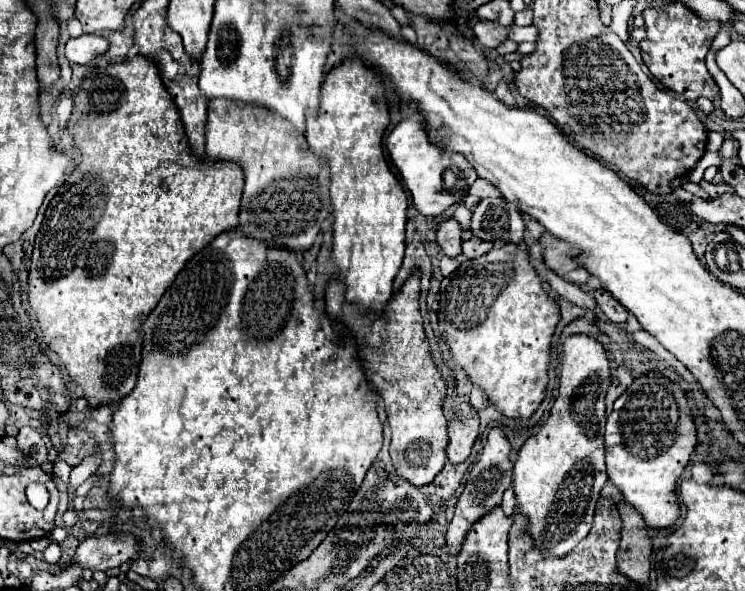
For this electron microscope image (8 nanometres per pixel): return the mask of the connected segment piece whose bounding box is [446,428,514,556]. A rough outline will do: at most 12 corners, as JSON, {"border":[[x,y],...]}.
{"border":[[492,428],[468,472],[446,548],[460,554],[470,526],[512,484],[510,448]]}

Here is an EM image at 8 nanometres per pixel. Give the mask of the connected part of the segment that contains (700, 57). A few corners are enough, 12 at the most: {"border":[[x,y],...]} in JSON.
{"border":[[682,2],[642,12],[642,60],[696,102],[718,86],[706,54],[720,22]]}

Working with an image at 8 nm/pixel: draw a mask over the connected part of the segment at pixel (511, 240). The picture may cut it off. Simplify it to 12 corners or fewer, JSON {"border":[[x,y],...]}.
{"border":[[482,198],[472,212],[476,238],[522,244],[520,210]]}

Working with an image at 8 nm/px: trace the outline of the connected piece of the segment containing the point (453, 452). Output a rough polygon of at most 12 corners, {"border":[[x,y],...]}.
{"border":[[468,396],[444,402],[448,458],[460,464],[478,436]]}

